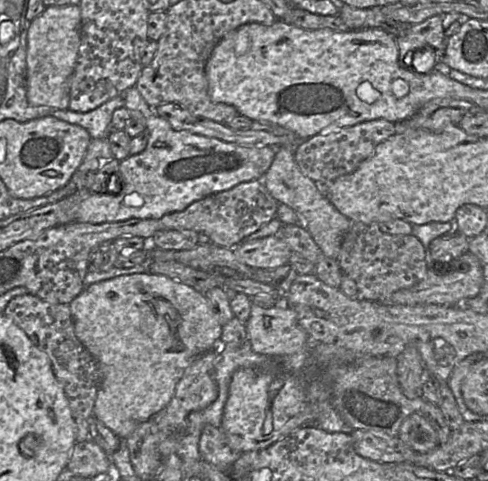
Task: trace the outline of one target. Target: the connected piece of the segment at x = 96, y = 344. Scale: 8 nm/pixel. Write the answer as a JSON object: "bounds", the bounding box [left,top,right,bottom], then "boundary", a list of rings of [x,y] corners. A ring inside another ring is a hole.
{"bounds":[69,273,222,439],"boundary":[[[135,273],[118,276],[109,280],[94,283],[86,288],[69,304],[74,323],[74,332],[79,341],[89,351],[96,361],[99,371],[99,388],[95,399],[93,415],[108,427],[120,439],[126,439],[143,422],[164,409],[171,401],[175,388],[185,370],[195,359],[204,353],[215,349],[219,345],[222,326],[212,311],[209,303],[200,292],[179,281],[172,280],[164,275],[151,273]]]}

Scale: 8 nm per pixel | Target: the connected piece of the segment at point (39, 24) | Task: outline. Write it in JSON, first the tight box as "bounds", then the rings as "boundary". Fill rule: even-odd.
{"bounds":[27,5,81,109],"boundary":[[[78,5],[47,6],[44,12],[30,22],[27,37],[27,99],[33,106],[68,109],[70,78],[74,72],[81,43],[81,9]]]}

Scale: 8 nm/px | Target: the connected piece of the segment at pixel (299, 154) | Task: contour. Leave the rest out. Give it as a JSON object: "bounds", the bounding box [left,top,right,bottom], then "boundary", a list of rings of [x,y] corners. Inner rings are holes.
{"bounds":[294,119,396,182],"boundary":[[[375,119],[350,127],[324,129],[300,142],[294,149],[294,160],[301,173],[314,182],[329,182],[353,173],[375,148],[393,136],[396,125],[385,119]]]}

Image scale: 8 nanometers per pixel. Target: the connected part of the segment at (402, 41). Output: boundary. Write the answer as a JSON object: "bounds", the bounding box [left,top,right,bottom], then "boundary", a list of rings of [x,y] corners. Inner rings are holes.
{"bounds":[396,15,447,68],"boundary":[[[434,15],[425,21],[405,26],[396,37],[399,50],[399,64],[401,67],[410,68],[411,59],[414,55],[424,54],[425,48],[432,48],[437,55],[437,64],[442,56],[447,37],[442,25],[443,15]]]}

